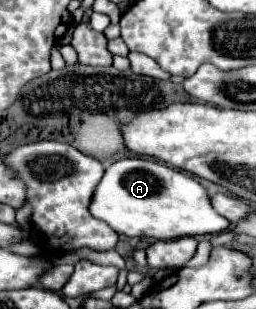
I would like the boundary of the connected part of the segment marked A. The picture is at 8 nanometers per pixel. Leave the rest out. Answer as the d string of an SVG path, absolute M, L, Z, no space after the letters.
M122 158L106 168L102 182L90 204L94 218L104 220L118 234L172 240L182 236L220 234L230 228L230 222L214 212L208 190L190 174L168 168L150 158Z

